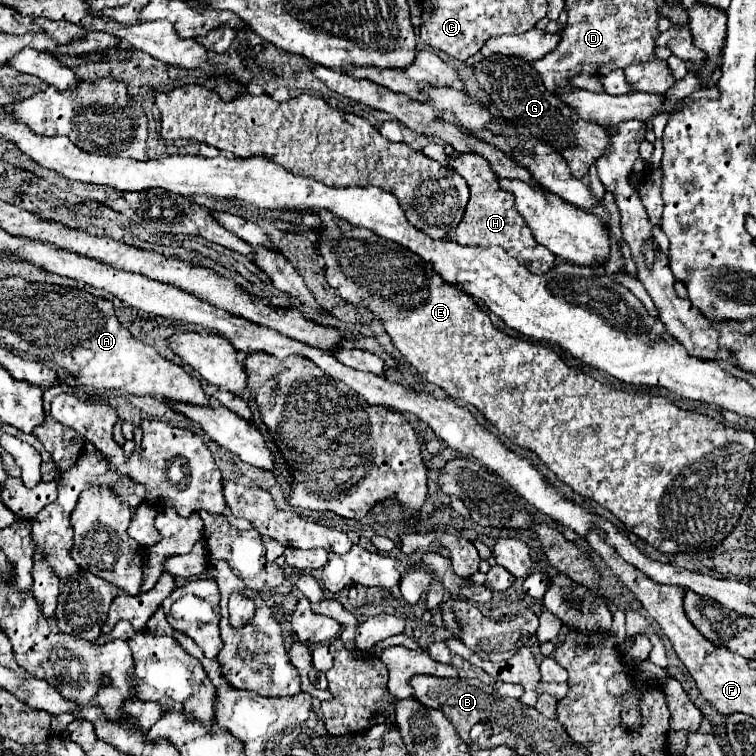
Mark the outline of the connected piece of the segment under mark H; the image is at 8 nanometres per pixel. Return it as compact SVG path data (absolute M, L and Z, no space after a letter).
M473 152L459 154L459 158L449 160L453 170L461 174L471 190L471 198L465 210L461 224L455 230L455 240L463 246L501 246L509 256L519 260L521 266L529 268L533 274L545 274L553 268L555 256L541 244L535 242L529 226L513 208L513 194L499 188L495 172L489 168L489 162Z

